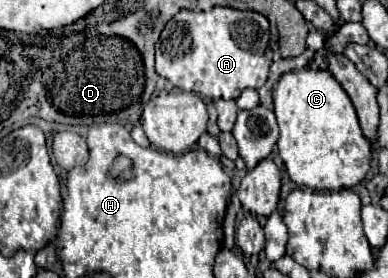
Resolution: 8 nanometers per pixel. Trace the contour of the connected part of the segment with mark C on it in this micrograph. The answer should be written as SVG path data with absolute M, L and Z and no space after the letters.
M329 70L287 72L273 88L275 116L281 130L279 156L295 184L313 190L343 190L359 184L371 164L371 144L359 128L355 108Z

